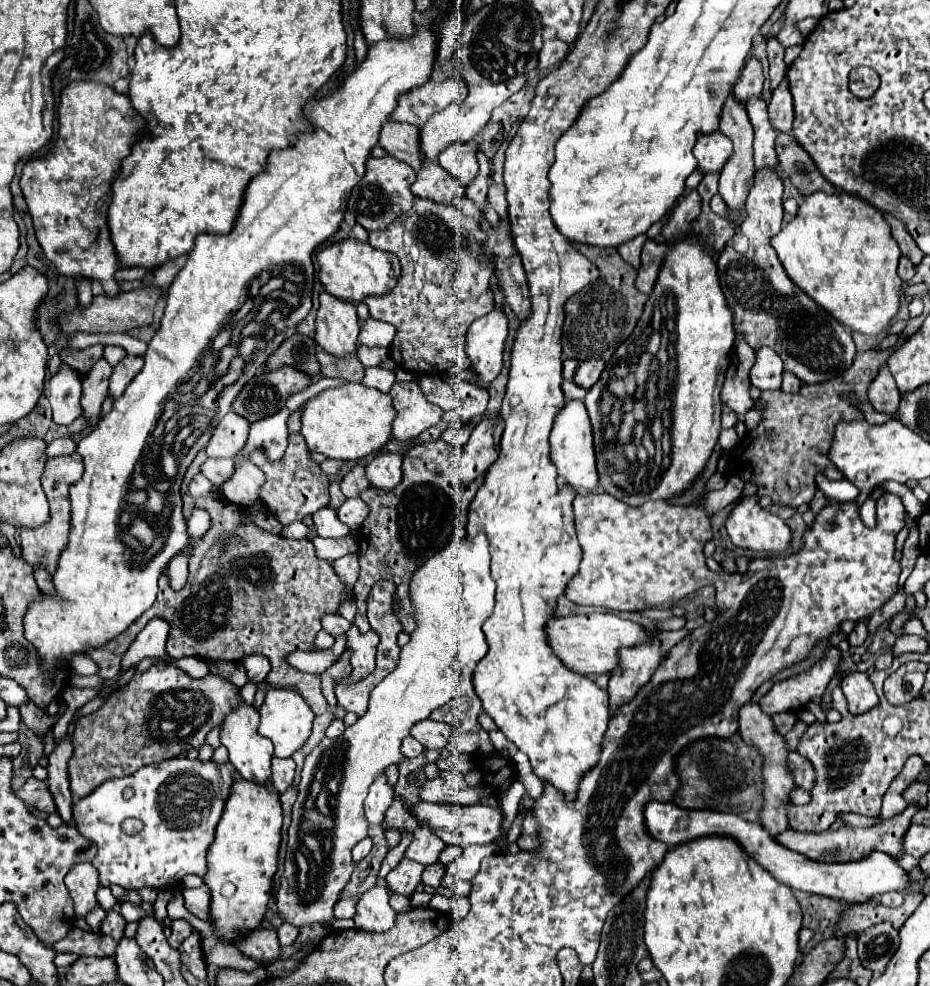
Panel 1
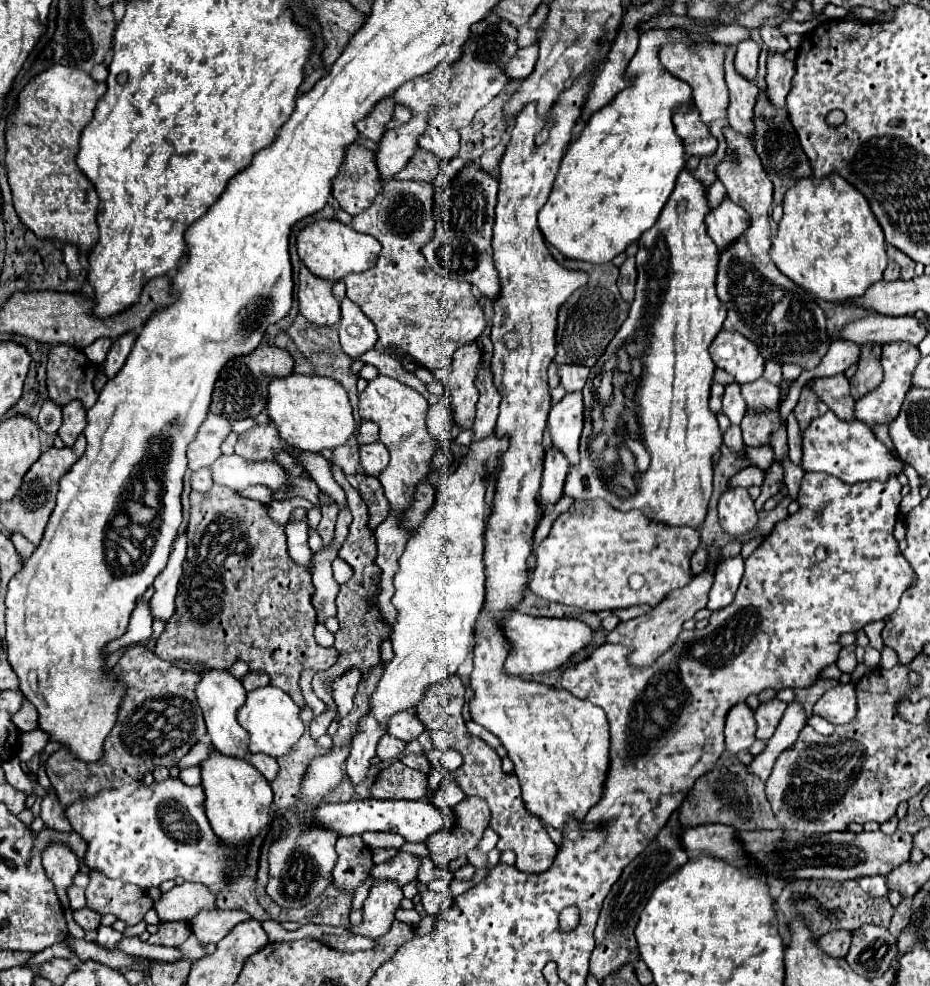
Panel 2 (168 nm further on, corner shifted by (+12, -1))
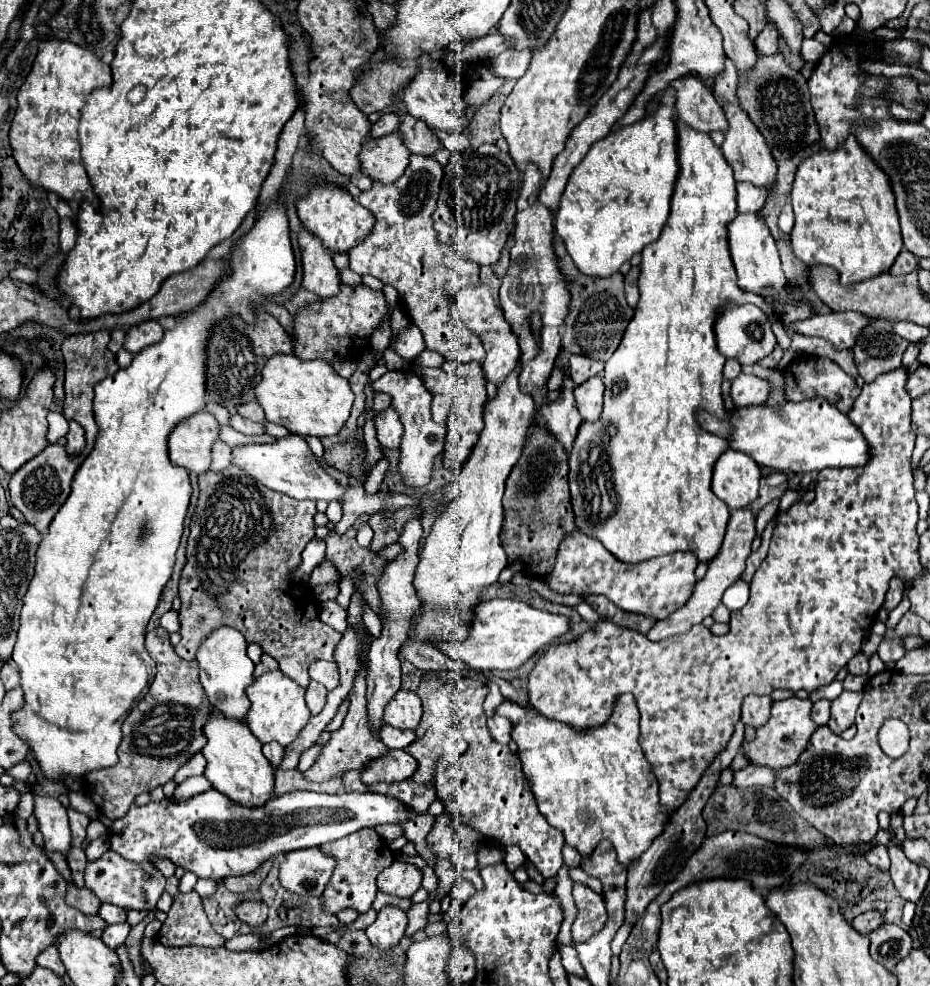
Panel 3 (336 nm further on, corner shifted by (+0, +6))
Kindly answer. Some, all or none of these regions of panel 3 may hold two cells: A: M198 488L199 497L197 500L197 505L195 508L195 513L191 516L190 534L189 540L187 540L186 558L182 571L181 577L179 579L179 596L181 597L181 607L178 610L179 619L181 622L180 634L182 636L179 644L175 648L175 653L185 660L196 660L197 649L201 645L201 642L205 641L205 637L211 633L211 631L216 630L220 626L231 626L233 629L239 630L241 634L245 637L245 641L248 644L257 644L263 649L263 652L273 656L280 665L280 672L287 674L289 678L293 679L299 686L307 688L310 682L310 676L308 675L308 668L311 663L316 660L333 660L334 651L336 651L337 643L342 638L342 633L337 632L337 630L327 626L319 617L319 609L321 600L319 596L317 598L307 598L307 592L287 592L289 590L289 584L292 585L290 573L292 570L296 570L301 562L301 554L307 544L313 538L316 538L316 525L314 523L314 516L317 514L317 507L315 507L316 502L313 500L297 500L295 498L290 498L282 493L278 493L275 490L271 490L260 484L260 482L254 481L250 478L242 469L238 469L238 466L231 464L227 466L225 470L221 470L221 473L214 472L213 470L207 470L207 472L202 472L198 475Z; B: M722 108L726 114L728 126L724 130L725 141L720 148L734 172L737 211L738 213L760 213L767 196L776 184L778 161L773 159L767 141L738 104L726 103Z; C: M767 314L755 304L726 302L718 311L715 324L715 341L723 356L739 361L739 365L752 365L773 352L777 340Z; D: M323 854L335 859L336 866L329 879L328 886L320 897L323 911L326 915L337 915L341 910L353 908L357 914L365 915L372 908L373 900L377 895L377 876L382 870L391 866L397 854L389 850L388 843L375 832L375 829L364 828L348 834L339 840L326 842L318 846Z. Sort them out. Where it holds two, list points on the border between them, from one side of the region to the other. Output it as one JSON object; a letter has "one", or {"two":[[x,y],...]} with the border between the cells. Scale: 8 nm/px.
{"A":"one","B":{"two":[[736,183],[747,181],[765,187],[769,191]]},"C":"one","D":"one"}

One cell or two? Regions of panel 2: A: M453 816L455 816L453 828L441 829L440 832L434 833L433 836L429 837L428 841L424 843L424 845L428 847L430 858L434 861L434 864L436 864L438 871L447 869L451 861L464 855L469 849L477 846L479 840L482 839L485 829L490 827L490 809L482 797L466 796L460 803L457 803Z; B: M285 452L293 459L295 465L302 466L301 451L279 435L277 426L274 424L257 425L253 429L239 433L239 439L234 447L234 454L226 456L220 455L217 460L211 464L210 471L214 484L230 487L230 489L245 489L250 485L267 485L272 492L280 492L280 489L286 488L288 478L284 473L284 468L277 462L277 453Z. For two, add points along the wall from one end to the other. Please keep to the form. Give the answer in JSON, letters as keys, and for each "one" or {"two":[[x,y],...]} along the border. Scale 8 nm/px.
{"A":"one","B":{"two":[[234,454],[236,453],[252,461],[276,462]]}}

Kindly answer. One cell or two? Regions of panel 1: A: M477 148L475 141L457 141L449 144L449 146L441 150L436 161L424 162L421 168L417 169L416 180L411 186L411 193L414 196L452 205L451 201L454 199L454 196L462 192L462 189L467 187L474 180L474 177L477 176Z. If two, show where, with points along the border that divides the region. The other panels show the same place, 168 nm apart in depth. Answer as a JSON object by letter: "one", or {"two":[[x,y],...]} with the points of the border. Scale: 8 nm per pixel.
{"A":{"two":[[437,160],[458,181],[462,188]]}}

